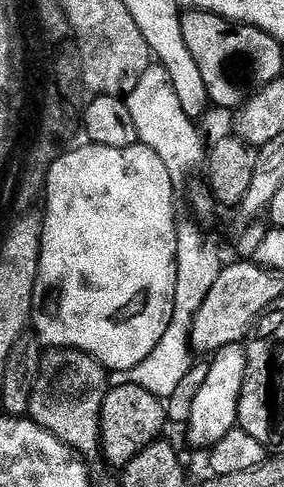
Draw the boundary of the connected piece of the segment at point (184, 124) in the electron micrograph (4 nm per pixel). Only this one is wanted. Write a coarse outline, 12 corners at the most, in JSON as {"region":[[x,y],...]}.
{"region":[[168,71],[125,100],[140,144],[181,185],[207,155]]}

